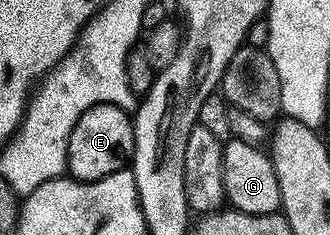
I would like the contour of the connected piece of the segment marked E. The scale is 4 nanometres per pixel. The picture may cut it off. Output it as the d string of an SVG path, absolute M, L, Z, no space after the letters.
M101 104L89 108L77 120L67 145L67 169L70 177L81 182L96 182L118 170L128 169L135 154L135 127L130 113L116 106Z

